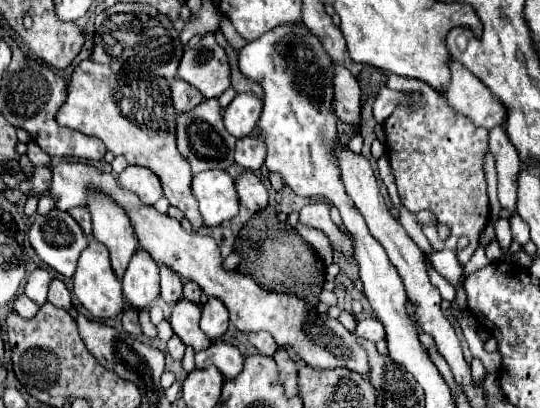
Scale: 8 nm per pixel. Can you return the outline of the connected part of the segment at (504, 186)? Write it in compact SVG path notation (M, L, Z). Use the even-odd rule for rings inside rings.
M503 126L491 128L489 132L489 148L497 160L499 174L499 202L507 212L515 212L515 176L521 170L521 160L515 152L511 140L507 140L507 132Z

